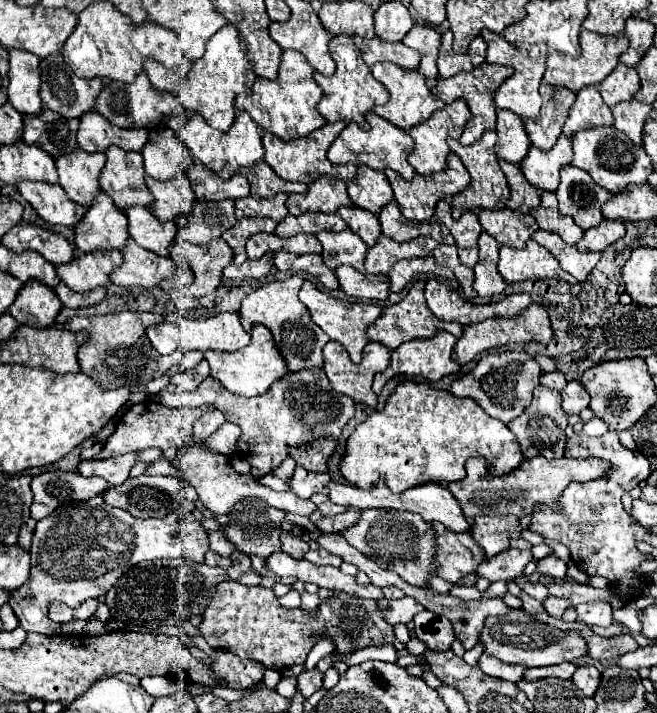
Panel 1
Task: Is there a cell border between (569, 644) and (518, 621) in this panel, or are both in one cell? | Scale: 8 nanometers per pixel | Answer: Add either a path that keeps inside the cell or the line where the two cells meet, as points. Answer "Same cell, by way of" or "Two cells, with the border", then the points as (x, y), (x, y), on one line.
Same cell, by way of (542, 632)

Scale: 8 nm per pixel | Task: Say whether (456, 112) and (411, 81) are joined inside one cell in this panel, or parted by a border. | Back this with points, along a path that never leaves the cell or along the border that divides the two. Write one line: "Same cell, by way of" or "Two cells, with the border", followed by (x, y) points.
Two cells, with the border (409, 132), (410, 128), (413, 128), (414, 126), (416, 126), (416, 124), (421, 124), (422, 122), (425, 122), (436, 110), (443, 108), (445, 105)

